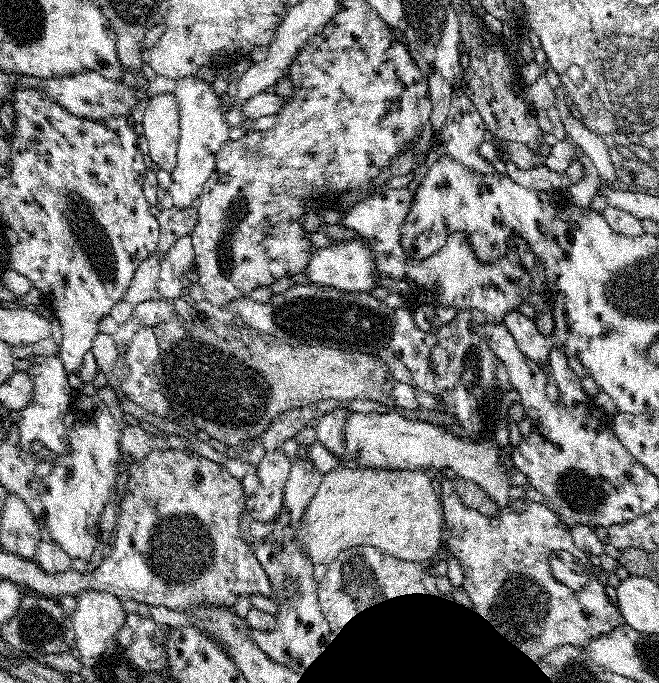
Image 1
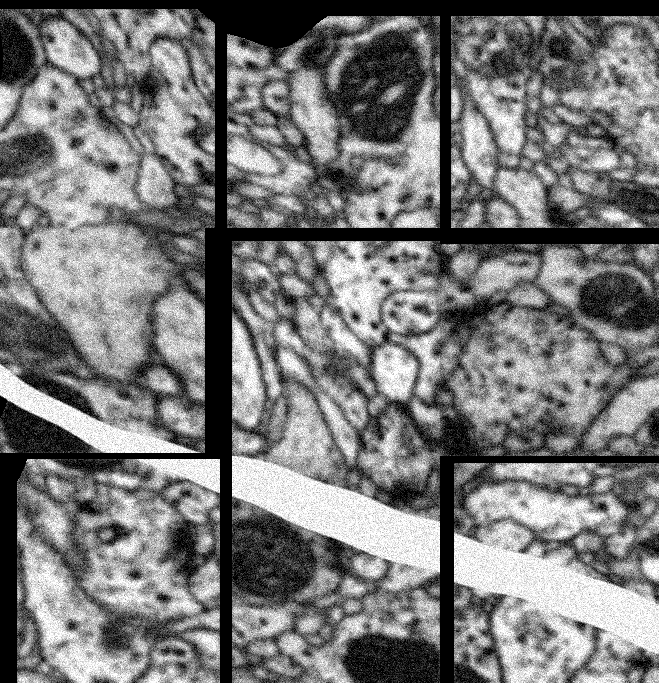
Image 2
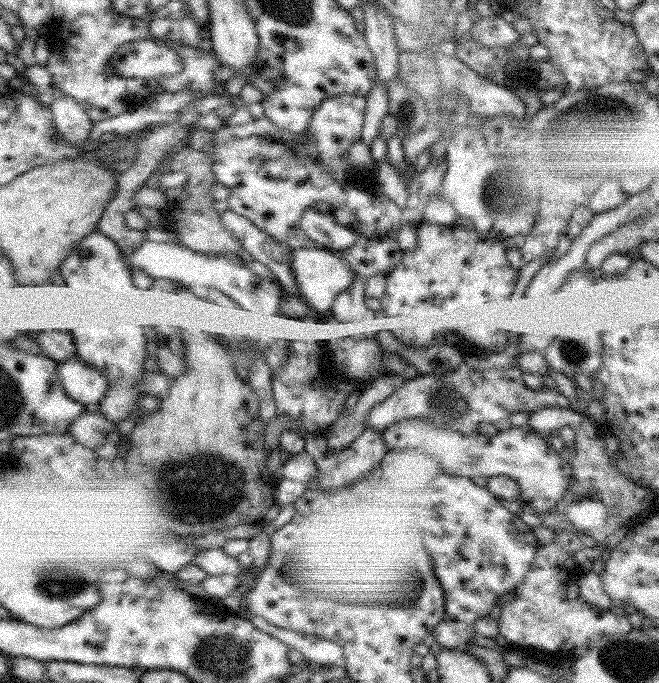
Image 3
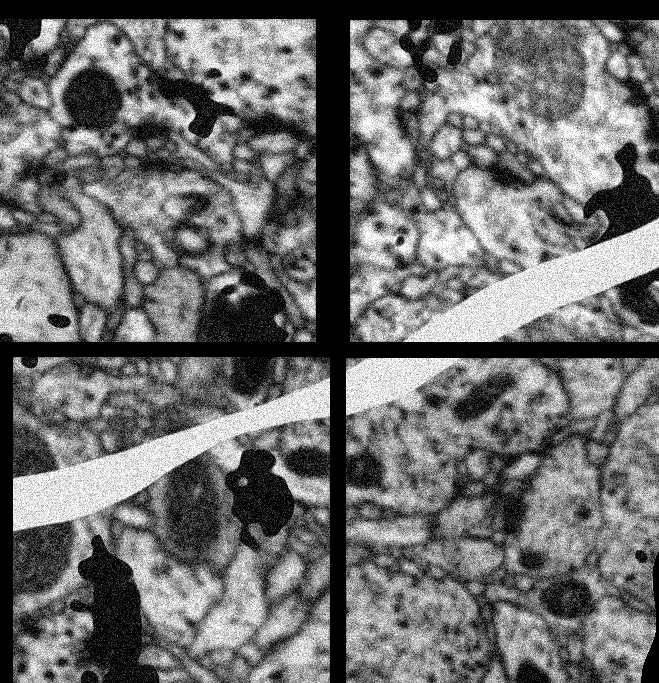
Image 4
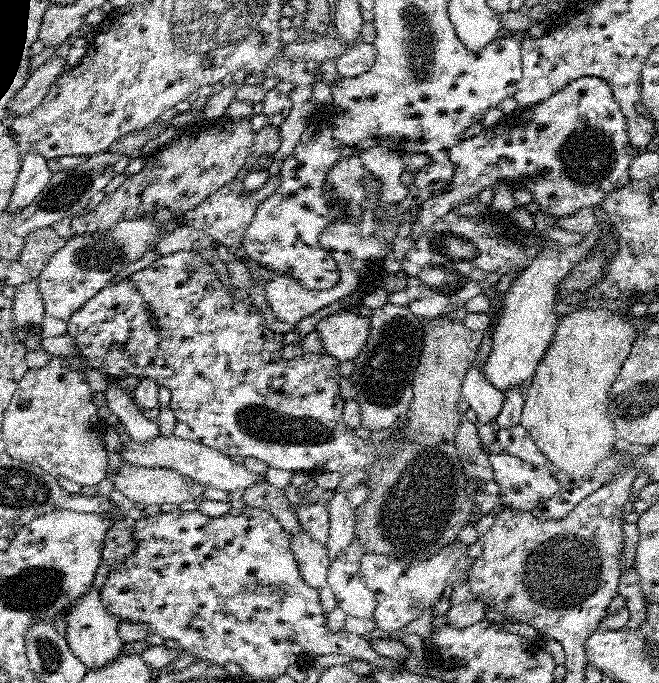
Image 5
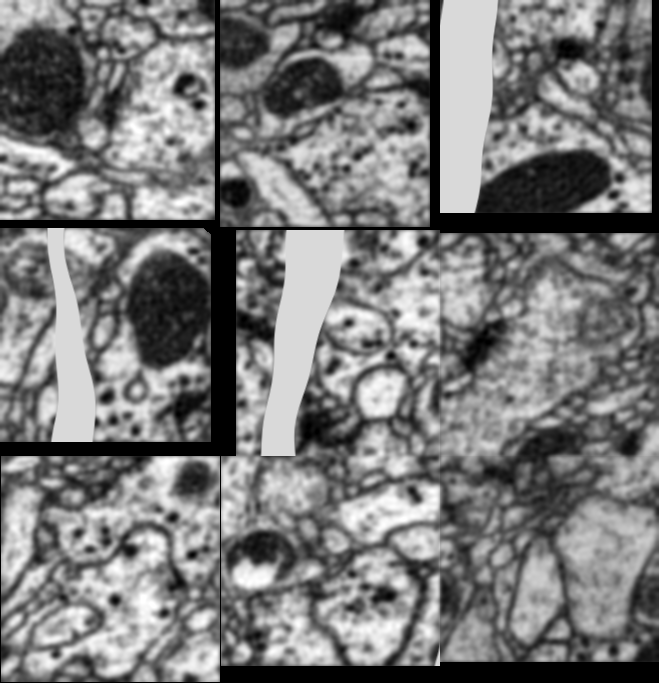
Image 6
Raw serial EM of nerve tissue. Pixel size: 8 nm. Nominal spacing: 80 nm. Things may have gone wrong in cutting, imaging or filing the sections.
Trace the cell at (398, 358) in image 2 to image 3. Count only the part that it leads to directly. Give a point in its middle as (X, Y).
(318, 275)

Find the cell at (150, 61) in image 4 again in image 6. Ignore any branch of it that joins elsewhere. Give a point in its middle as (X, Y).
(197, 488)

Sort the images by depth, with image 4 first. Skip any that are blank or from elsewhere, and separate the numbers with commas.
4, 5, 1, 6, 2, 3

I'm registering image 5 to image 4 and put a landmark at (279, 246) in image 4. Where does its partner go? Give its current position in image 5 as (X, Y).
(348, 261)

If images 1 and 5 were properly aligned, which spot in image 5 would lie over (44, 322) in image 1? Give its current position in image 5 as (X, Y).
(328, 676)

